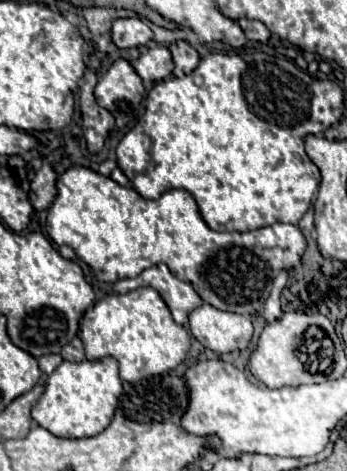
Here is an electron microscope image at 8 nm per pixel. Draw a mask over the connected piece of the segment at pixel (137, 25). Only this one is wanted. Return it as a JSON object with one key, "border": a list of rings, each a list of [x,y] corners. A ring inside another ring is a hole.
{"border":[[[137,16],[135,18],[117,18],[111,24],[111,40],[113,40],[113,44],[117,44],[117,48],[145,46],[151,38],[153,38],[153,32]]]}

